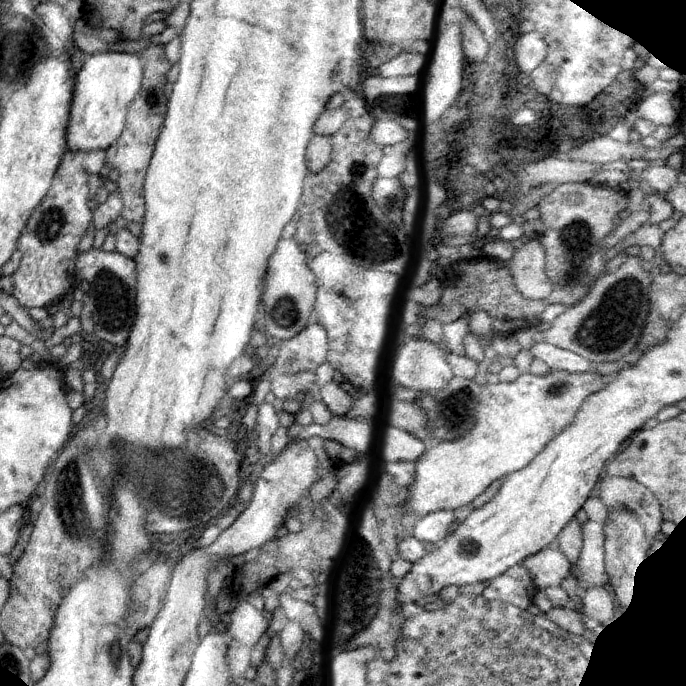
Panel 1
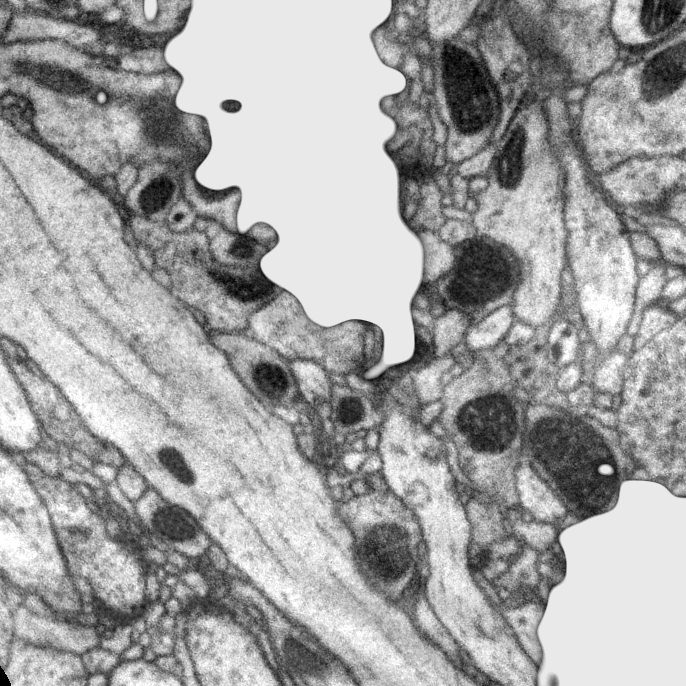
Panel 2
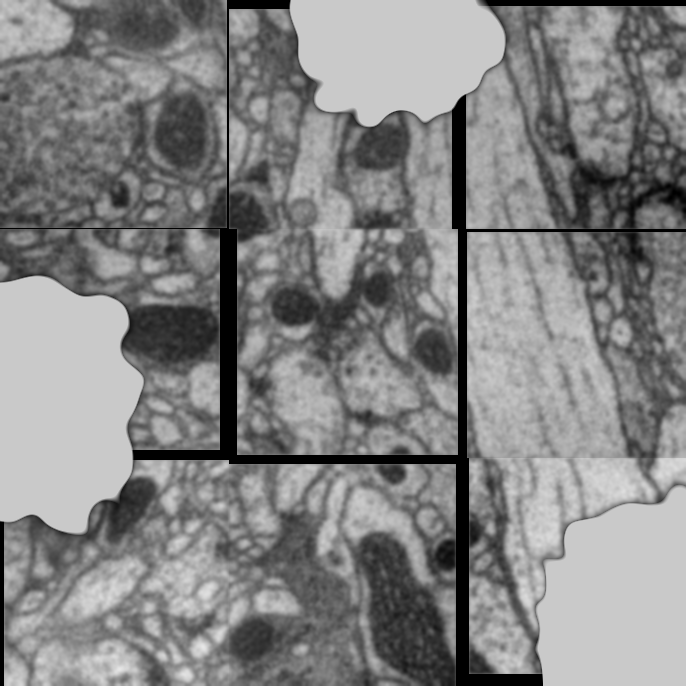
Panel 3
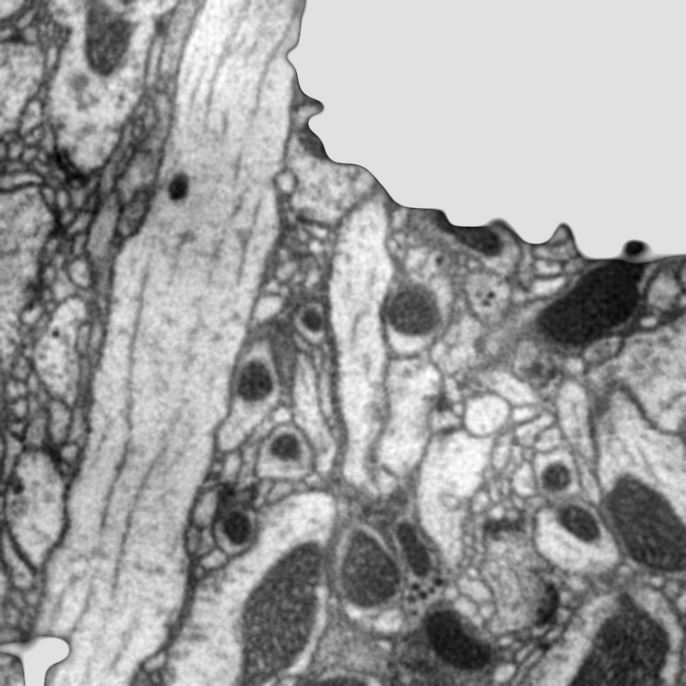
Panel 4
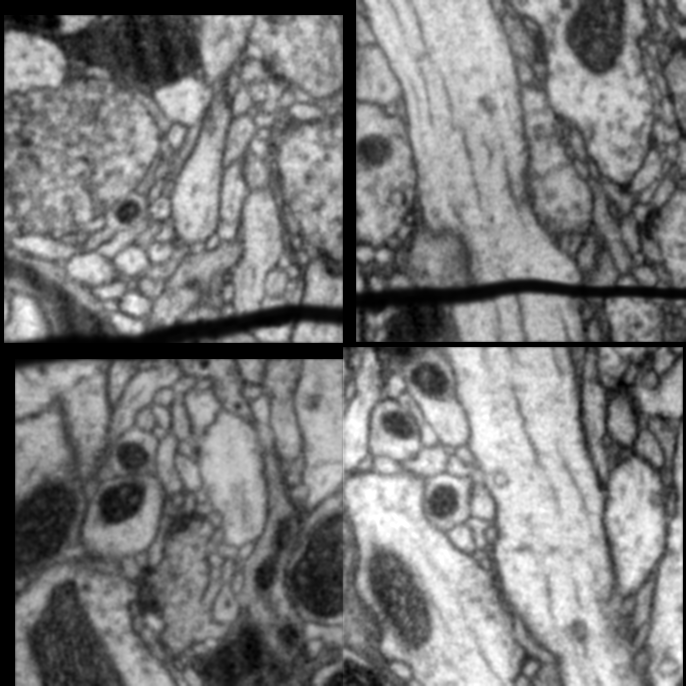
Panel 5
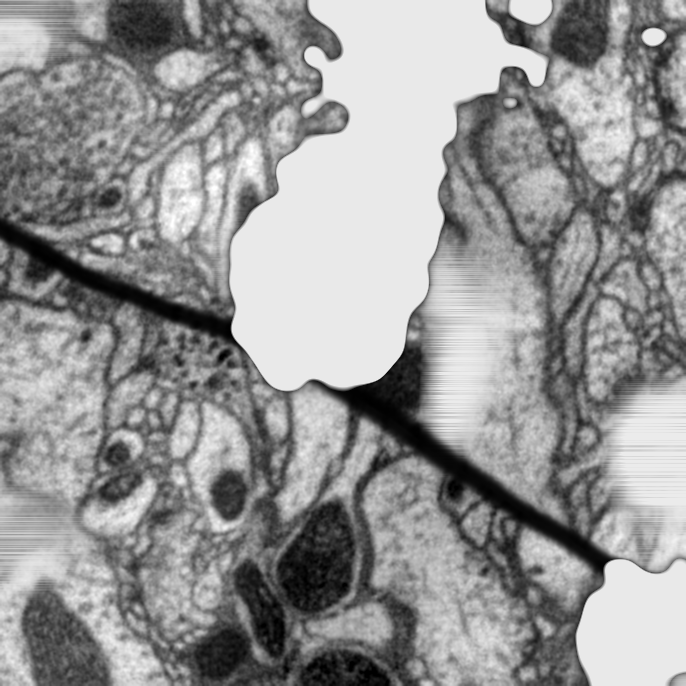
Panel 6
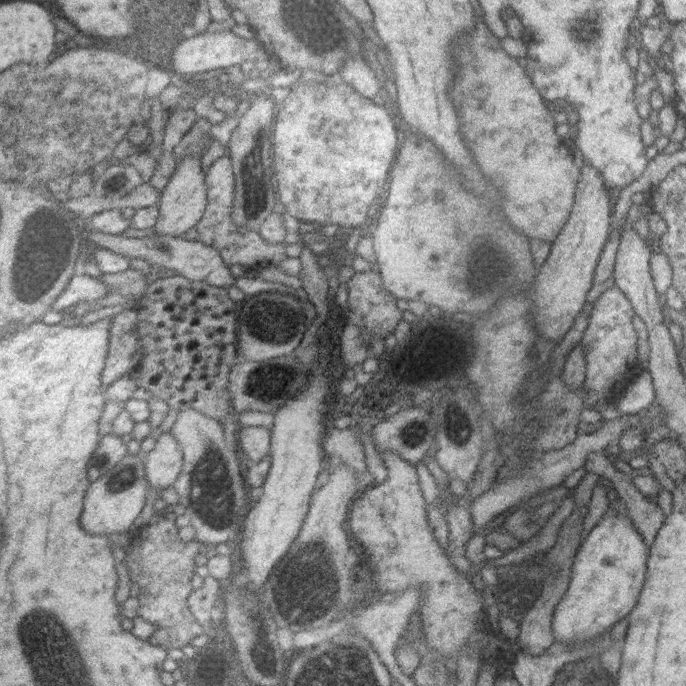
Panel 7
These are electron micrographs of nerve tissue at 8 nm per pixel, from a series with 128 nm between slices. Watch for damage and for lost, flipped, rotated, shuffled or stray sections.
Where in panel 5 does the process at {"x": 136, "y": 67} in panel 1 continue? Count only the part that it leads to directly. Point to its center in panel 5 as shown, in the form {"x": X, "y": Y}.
{"x": 636, "y": 523}

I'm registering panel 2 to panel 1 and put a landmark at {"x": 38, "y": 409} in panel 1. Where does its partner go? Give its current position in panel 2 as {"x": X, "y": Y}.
{"x": 231, "y": 643}

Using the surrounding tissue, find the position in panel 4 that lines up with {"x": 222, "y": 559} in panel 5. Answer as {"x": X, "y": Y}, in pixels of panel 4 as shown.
{"x": 476, "y": 559}

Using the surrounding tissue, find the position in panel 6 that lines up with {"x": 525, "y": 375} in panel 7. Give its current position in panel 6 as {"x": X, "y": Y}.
{"x": 514, "y": 394}

